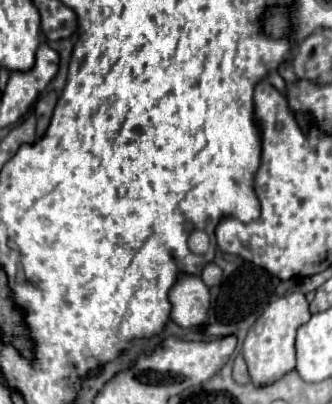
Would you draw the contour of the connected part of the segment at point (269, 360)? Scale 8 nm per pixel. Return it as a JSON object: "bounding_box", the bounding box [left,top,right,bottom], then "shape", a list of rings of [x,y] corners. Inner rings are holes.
{"bounding_box":[242,291,310,387],"shape":[[[294,291],[272,301],[264,309],[264,313],[254,321],[254,325],[248,329],[248,335],[244,339],[242,355],[248,363],[248,373],[256,387],[270,385],[296,369],[296,351],[294,351],[296,329],[304,325],[308,319],[310,319],[308,301],[302,291]]]}

